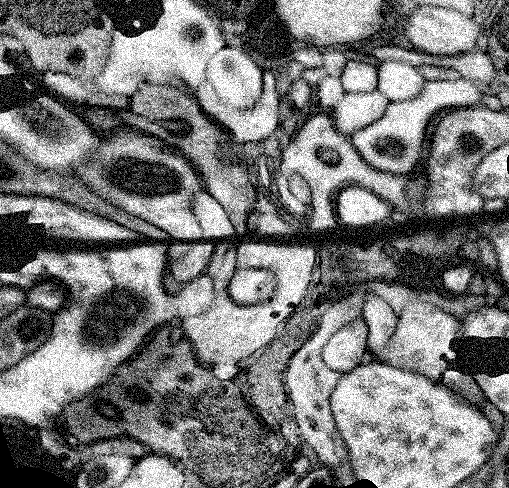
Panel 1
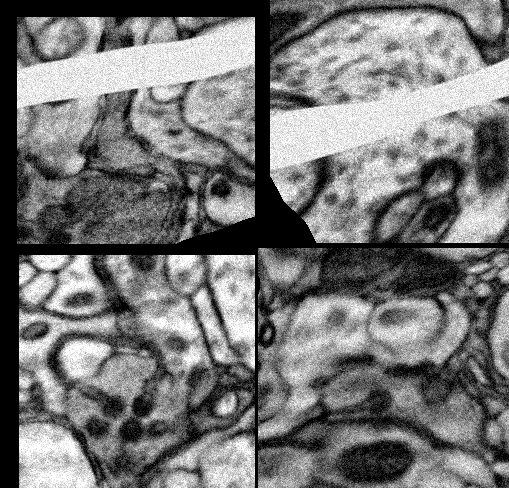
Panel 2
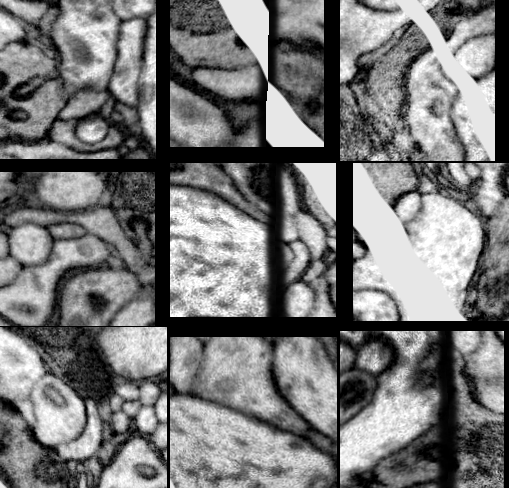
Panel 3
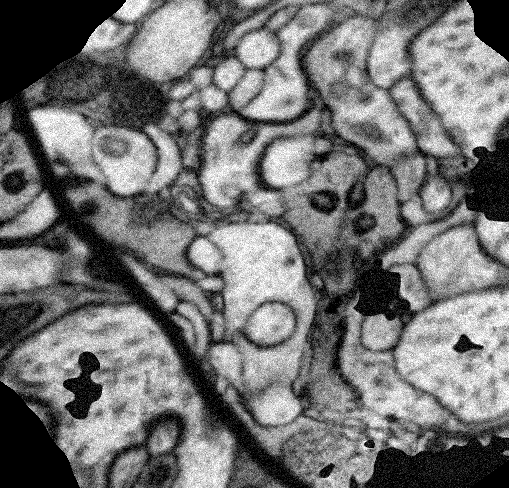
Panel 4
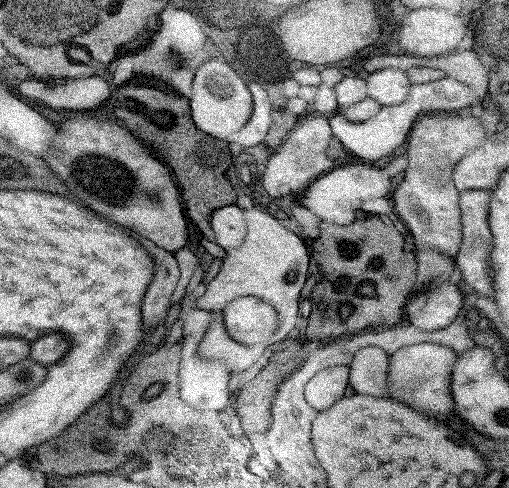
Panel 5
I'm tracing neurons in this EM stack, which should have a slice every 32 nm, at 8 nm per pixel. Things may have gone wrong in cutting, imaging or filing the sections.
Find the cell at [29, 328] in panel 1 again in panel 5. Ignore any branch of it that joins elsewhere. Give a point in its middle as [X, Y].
[23, 378]

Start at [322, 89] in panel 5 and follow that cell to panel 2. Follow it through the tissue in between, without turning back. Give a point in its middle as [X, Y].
[508, 275]

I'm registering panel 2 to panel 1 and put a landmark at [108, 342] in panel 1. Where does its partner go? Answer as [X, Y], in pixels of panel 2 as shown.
[503, 179]

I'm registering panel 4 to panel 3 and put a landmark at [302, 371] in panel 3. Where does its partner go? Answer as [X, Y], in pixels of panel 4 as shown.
[502, 230]

